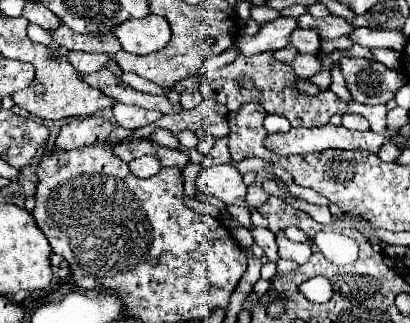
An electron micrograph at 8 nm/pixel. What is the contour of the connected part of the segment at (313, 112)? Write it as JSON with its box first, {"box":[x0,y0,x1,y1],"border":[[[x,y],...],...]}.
{"box":[201,53,389,137],"border":[[[263,53],[263,55],[255,55],[255,57],[243,57],[239,55],[233,63],[205,73],[201,77],[201,93],[205,99],[223,103],[229,111],[239,111],[245,103],[259,103],[267,113],[275,113],[275,115],[283,115],[285,119],[289,119],[291,127],[323,127],[329,123],[329,117],[339,113],[359,113],[363,115],[369,123],[371,123],[371,131],[375,133],[383,133],[389,137],[387,131],[387,121],[385,121],[385,107],[367,107],[367,105],[359,105],[359,103],[343,103],[339,101],[339,97],[333,91],[319,91],[317,95],[307,95],[301,93],[295,85],[297,75],[293,73],[293,69],[289,65],[285,65],[283,61],[277,61],[273,57],[273,53]]]}

